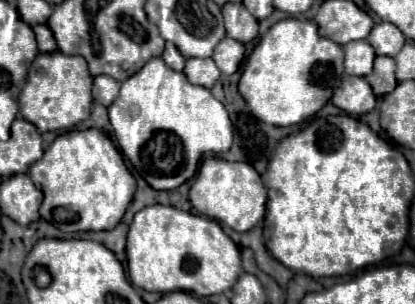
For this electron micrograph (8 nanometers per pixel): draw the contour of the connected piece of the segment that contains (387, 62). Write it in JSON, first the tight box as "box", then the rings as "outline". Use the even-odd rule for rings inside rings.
{"box":[368,57,398,97],"outline":[[[376,57],[374,61],[374,71],[368,75],[368,81],[372,83],[372,89],[378,97],[392,93],[394,87],[398,85],[394,77],[394,59],[392,57]]]}

